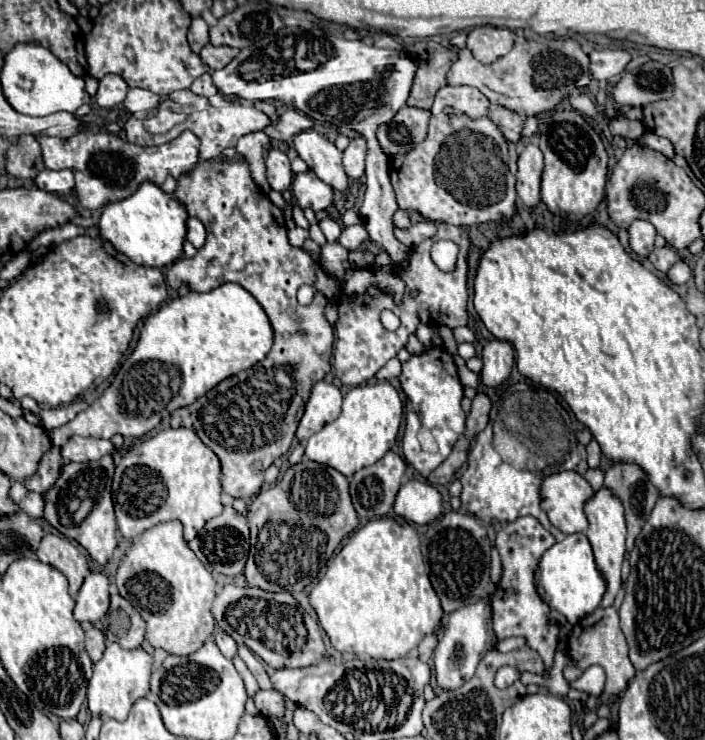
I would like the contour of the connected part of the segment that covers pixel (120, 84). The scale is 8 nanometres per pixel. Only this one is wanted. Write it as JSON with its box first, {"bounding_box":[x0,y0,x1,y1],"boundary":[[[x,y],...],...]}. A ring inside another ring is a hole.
{"bounding_box":[94,75,128,107],"boundary":[[[106,75],[98,83],[98,91],[94,99],[100,107],[116,107],[126,99],[126,93],[128,93],[128,85],[122,81],[122,77]]]}

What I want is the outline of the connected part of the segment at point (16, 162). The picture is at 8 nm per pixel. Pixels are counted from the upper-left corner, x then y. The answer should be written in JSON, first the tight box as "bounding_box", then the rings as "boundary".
{"bounding_box":[6,135,46,179],"boundary":[[[22,135],[6,151],[6,173],[16,179],[34,179],[46,165],[34,135]]]}

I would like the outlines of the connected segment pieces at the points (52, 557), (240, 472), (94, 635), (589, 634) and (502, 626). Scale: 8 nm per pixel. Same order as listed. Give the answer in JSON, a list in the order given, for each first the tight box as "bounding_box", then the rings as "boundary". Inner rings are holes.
[{"bounding_box":[36,533,90,597],"boundary":[[[46,533],[40,541],[36,555],[40,561],[54,565],[56,569],[60,569],[66,575],[66,579],[70,583],[70,595],[72,597],[78,593],[84,577],[90,573],[86,555],[66,537]]]},{"bounding_box":[166,159,334,501],"boundary":[[[224,159],[198,161],[190,173],[178,179],[174,197],[182,201],[182,205],[186,205],[186,211],[190,217],[198,217],[204,223],[206,243],[202,245],[202,249],[198,249],[198,253],[192,259],[180,257],[168,269],[166,273],[168,287],[178,291],[180,285],[186,283],[190,291],[204,293],[224,283],[238,283],[262,305],[274,329],[274,343],[264,361],[256,363],[254,367],[246,371],[240,371],[238,375],[224,379],[222,383],[218,383],[212,391],[208,391],[204,397],[200,397],[192,405],[176,409],[170,419],[172,427],[194,429],[196,435],[202,439],[202,443],[218,455],[220,465],[222,465],[222,491],[228,493],[230,497],[240,497],[248,501],[260,491],[262,481],[264,481],[264,471],[274,463],[276,457],[282,457],[284,453],[288,453],[294,441],[296,427],[302,419],[310,389],[314,387],[314,383],[322,381],[326,373],[330,371],[334,331],[322,313],[326,297],[320,291],[316,291],[314,303],[310,303],[308,307],[298,305],[296,301],[298,287],[314,285],[316,281],[312,259],[306,251],[292,247],[288,243],[282,209],[272,205],[270,199],[262,193],[262,189],[254,183],[246,161],[224,161]]]},{"bounding_box":[86,627,104,663],"boundary":[[[92,627],[92,629],[88,629],[86,631],[86,651],[88,651],[88,655],[90,655],[90,659],[96,663],[100,657],[102,657],[102,653],[104,653],[104,633],[100,631],[100,629],[96,629],[96,627]]]},{"bounding_box":[568,607,636,709],"boundary":[[[614,607],[596,609],[588,617],[584,617],[578,625],[574,625],[572,633],[568,635],[568,661],[580,669],[588,669],[590,665],[600,665],[606,671],[606,689],[602,697],[588,697],[586,707],[596,709],[600,703],[608,701],[610,695],[622,695],[626,691],[628,681],[636,675],[634,665],[628,659],[626,639],[618,625],[618,611]]]},{"bounding_box":[492,517,558,669],"boundary":[[[520,517],[514,523],[502,525],[496,535],[496,549],[502,561],[502,579],[492,595],[492,615],[494,615],[494,631],[498,639],[506,637],[526,637],[528,645],[540,653],[546,663],[546,669],[552,667],[556,645],[558,645],[558,625],[550,625],[548,613],[550,607],[538,597],[534,585],[534,571],[544,551],[554,545],[554,537],[534,519],[534,517]]]}]

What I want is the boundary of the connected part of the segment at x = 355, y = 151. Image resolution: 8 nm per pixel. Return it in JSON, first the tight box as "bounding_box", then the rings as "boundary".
{"bounding_box":[344,137,366,181],"boundary":[[[356,137],[350,141],[348,149],[344,151],[344,169],[346,169],[346,175],[356,181],[364,175],[364,159],[366,159],[366,141],[364,137]]]}

